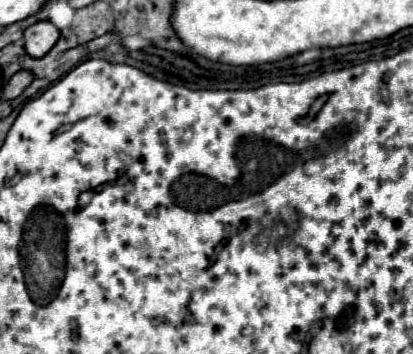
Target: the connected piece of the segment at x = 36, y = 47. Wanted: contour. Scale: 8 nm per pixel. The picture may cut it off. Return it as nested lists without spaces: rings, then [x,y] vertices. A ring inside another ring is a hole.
[[[38,21],[24,31],[24,49],[30,57],[44,57],[60,39],[60,31],[50,21]]]

